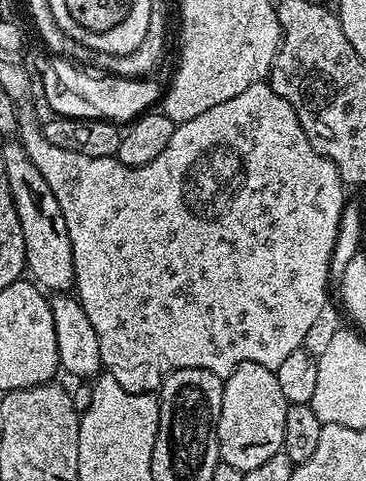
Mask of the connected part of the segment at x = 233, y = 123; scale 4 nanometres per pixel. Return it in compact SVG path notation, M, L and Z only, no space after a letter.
M270 82L249 85L249 89L237 93L237 97L229 97L229 101L213 105L213 109L205 109L205 113L197 113L193 121L178 124L173 137L169 137L169 145L165 145L153 161L140 167L125 165L118 157L106 155L94 159L85 157L85 153L73 153L53 145L53 141L45 137L40 120L35 120L34 113L26 109L19 112L17 139L23 144L25 153L29 153L33 165L37 165L41 177L45 177L49 189L53 189L57 205L61 205L65 229L69 229L69 245L73 245L74 294L85 309L93 329L97 329L97 345L101 345L105 371L112 374L125 390L137 394L154 392L163 386L164 378L172 371L186 367L209 369L224 377L231 375L239 363L256 363L276 371L289 353L300 350L306 344L303 342L307 334L314 329L315 322L327 307L327 295L329 297L332 286L331 258L337 245L338 227L345 204L345 184L337 165L333 165L333 161L321 154L309 137L305 137L305 129L301 129L301 121L297 121L293 105L277 94Z

